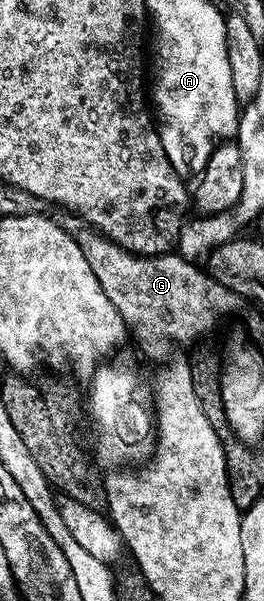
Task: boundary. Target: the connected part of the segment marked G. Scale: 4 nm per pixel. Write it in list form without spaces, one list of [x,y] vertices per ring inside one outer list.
[[[60,213],[55,221],[78,241],[78,249],[82,249],[82,257],[90,261],[90,269],[94,269],[94,277],[98,277],[102,291],[114,301],[114,309],[118,309],[134,339],[136,335],[144,347],[151,345],[152,335],[158,334],[160,327],[174,342],[192,343],[214,330],[219,319],[246,307],[241,295],[226,289],[226,285],[208,274],[203,266],[179,253],[136,255],[101,235],[77,215]]]

